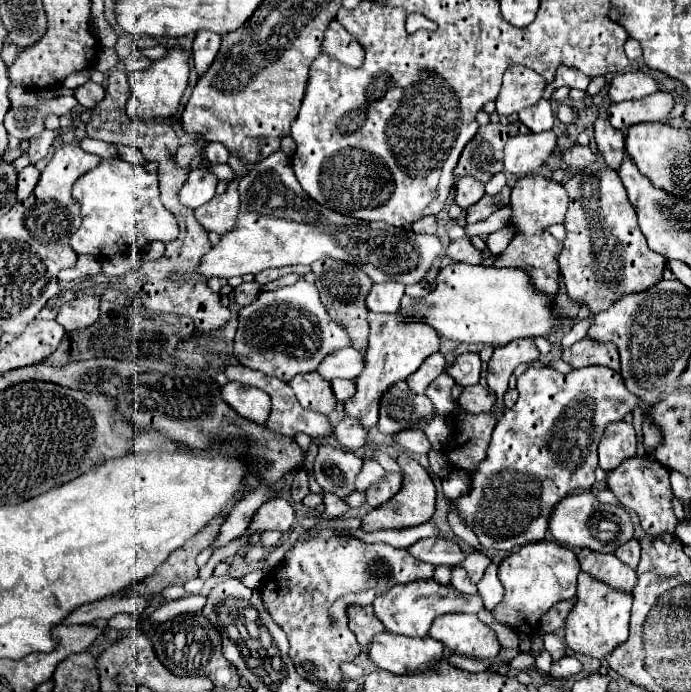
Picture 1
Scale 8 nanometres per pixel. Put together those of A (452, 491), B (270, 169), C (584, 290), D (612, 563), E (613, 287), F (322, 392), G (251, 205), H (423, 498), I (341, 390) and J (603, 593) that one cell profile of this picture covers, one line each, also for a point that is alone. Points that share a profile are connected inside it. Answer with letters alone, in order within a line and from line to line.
A
B G
C E
D
F
H
I
J

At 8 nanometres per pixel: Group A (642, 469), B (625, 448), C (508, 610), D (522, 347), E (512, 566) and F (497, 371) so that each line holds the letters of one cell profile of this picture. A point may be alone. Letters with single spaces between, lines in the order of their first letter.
A
B
C E
D F

